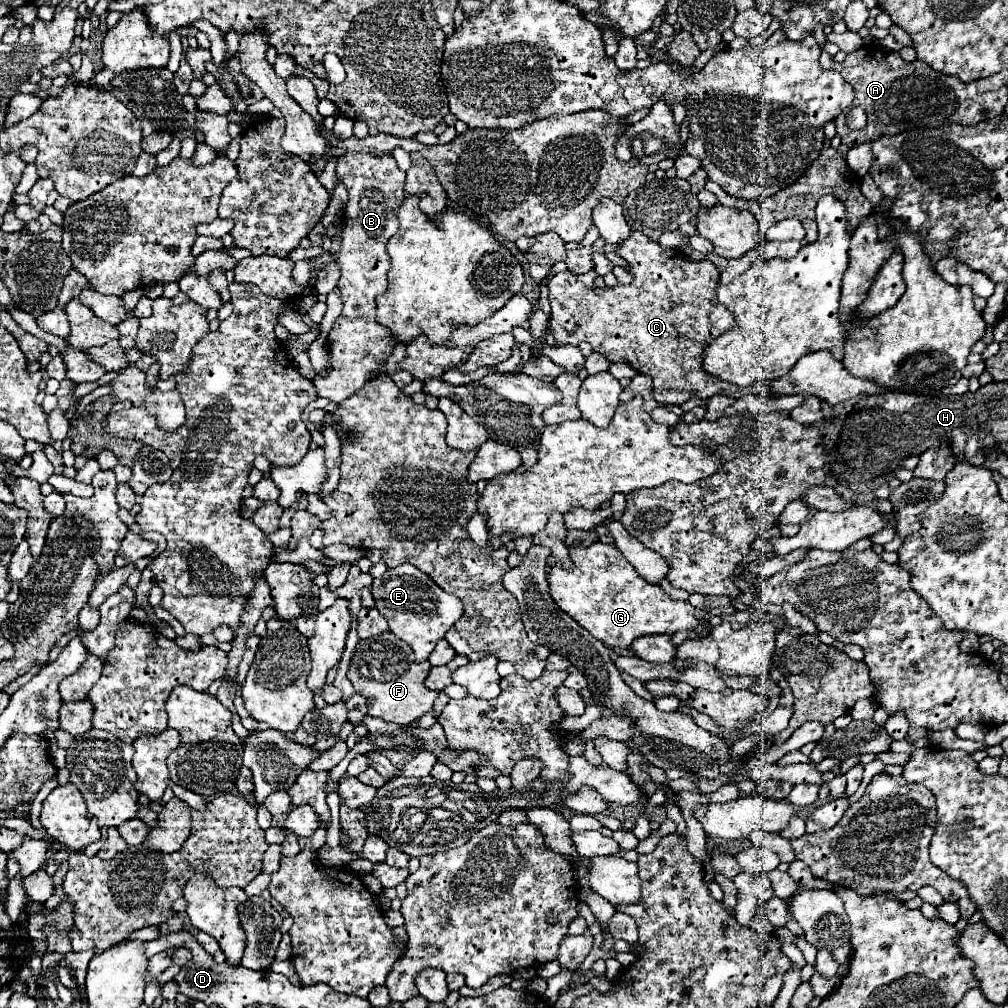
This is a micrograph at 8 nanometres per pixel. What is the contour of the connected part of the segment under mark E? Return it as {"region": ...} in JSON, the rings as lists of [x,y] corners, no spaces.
{"region":[[[401,564],[387,570],[383,576],[373,578],[373,598],[377,610],[385,616],[389,630],[411,646],[415,662],[423,662],[433,652],[435,644],[449,632],[449,628],[461,618],[463,604],[449,592],[443,592],[429,576],[411,564]]]}

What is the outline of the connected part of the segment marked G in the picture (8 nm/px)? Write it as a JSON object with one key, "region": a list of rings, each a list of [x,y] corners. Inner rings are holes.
{"region":[[[593,542],[589,546],[573,544],[569,548],[571,568],[563,568],[561,564],[555,564],[549,572],[549,594],[555,600],[555,604],[567,612],[573,620],[577,620],[585,630],[589,630],[597,640],[601,640],[605,646],[613,648],[629,648],[631,642],[639,636],[647,634],[675,634],[679,630],[695,630],[701,622],[701,618],[707,616],[707,608],[695,608],[687,600],[673,600],[669,598],[661,586],[645,582],[637,570],[625,560],[625,556],[619,552],[617,546]]]}

